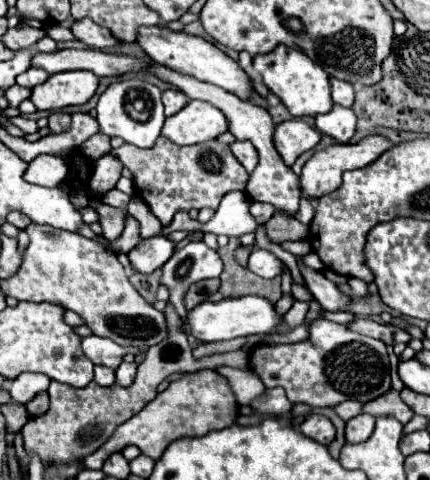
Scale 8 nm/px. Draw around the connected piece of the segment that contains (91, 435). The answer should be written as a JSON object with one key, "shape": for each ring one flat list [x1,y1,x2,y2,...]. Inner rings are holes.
{"shape":[[167,304,163,314,167,318,168,338,163,340,161,344,155,344,155,346,151,346,147,350,147,358,139,364,137,376,135,376,131,386,123,388,117,382,111,384,111,386,99,386,93,380,85,388,73,388,69,384,61,384,57,380,51,380,51,384,49,384,49,398,51,398,49,410,43,416,29,418,27,424,23,426,23,430,21,430,27,454,37,452,41,456,43,464,71,462,75,458,83,458,83,456,95,452,97,448,101,448,109,440,109,436,115,432,115,428,119,424,129,420,149,400,153,400,157,396,157,386,165,378,169,378,171,374,175,374,175,372,197,372,201,368,217,370,223,364,233,366,233,368,241,368,241,370,247,368,247,352,243,352,243,350,222,354,216,353,212,356,205,356,201,360,195,360,192,348,187,342,187,336,179,328,173,328,179,322,177,314,175,314,175,308,171,308,171,304],[173,346,177,347,177,358,175,358,175,348]]}

